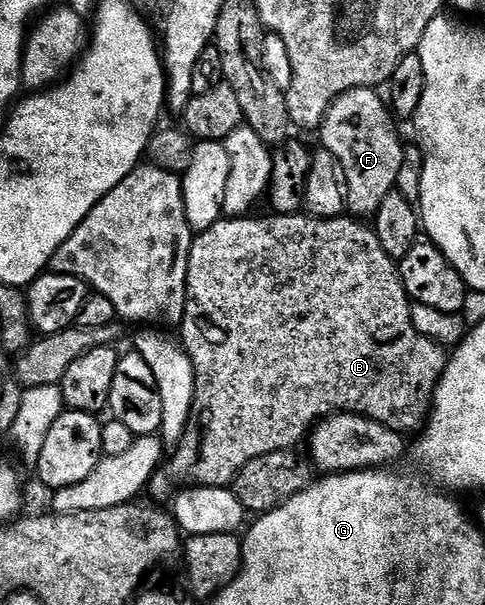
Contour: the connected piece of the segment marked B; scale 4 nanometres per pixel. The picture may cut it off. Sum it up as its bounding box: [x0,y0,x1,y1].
[150,213,449,504]

